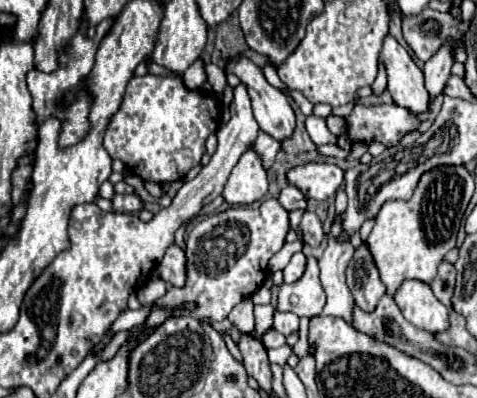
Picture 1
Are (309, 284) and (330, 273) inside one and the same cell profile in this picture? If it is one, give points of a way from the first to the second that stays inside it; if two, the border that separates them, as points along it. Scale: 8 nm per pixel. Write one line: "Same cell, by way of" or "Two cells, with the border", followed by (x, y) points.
Two cells, with the border (318, 260), (318, 267), (320, 268), (320, 281), (323, 290), (326, 294), (326, 304), (323, 308), (323, 311), (321, 312), (321, 315)

